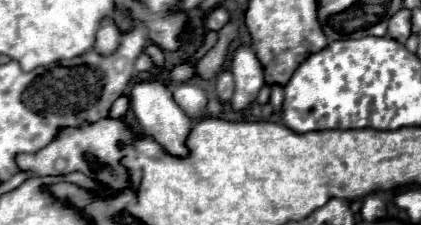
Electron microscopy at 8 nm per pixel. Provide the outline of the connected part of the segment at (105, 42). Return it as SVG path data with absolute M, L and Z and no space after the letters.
M104 18L100 30L96 32L94 48L100 50L100 54L110 54L112 50L116 50L118 44L120 44L120 30L116 28L112 18Z

